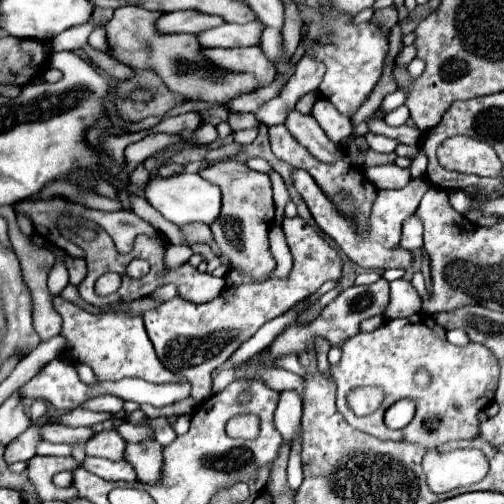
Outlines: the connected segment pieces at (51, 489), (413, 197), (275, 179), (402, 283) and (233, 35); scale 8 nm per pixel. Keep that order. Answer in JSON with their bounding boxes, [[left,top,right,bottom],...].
[[28,456,78,502],[292,170,430,270],[268,170,290,224],[384,280,422,318],[198,24,264,48]]

